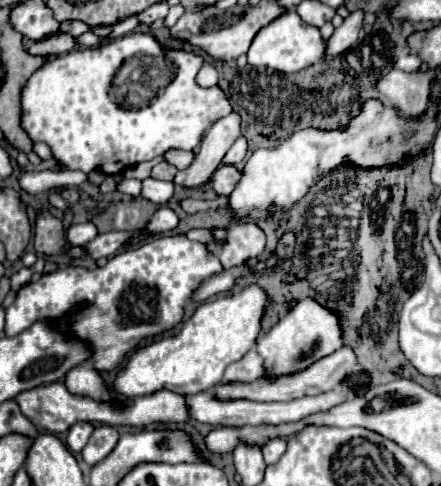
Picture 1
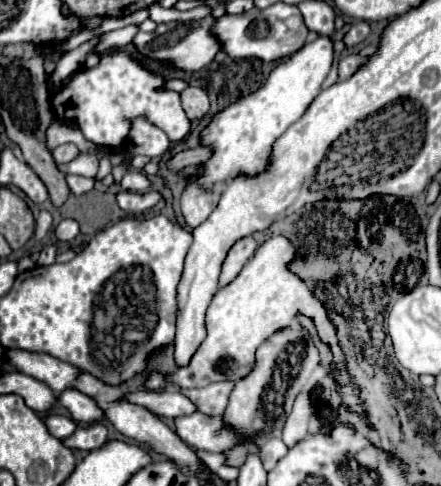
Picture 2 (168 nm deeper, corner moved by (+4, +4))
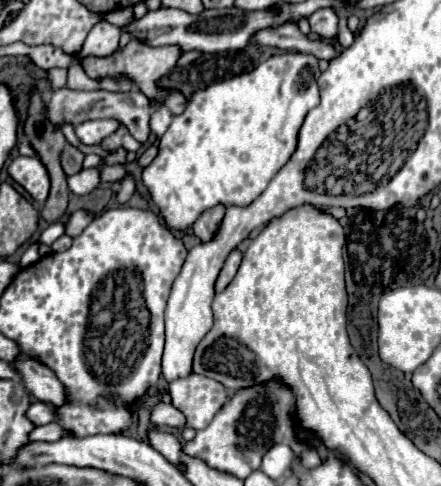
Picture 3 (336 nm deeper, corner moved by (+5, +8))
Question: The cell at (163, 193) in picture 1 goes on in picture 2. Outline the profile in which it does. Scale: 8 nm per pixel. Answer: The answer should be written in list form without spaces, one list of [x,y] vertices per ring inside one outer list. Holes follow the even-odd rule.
[[[129,170],[125,172],[123,180],[121,180],[121,190],[129,190],[129,192],[145,192],[149,188],[149,180],[135,172],[135,170]]]

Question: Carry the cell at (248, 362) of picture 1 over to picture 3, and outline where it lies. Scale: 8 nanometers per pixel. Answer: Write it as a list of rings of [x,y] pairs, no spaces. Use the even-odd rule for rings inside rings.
[[[200,374],[172,380],[170,396],[172,404],[184,412],[188,426],[194,430],[206,428],[228,400],[228,392],[220,382]]]

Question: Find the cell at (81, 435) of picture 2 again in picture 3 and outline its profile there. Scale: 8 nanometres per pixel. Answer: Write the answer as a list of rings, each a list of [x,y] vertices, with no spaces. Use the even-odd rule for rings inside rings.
[[[50,422],[46,426],[36,426],[34,432],[30,434],[30,440],[34,440],[34,442],[56,442],[62,436],[66,436],[64,428],[58,422]]]

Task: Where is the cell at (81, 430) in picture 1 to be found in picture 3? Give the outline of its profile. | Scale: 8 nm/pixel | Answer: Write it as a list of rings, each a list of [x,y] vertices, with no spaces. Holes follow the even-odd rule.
[[[34,402],[34,404],[30,406],[30,410],[26,412],[26,416],[28,416],[36,426],[44,426],[44,424],[56,422],[54,408],[52,408],[50,404],[44,404],[44,402]]]

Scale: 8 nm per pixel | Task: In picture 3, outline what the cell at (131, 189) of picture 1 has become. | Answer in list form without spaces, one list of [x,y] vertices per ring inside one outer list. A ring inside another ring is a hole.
[[[100,168],[80,170],[74,176],[68,176],[68,188],[74,194],[88,194],[100,184]]]

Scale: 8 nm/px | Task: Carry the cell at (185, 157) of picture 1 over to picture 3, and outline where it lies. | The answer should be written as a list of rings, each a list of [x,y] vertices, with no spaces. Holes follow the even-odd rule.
[[[60,88],[52,94],[48,102],[48,118],[60,126],[62,122],[80,124],[90,118],[116,118],[120,124],[128,128],[128,132],[144,144],[150,138],[150,100],[140,94],[138,88],[132,88],[130,92],[108,92],[108,90],[92,90],[92,92],[80,92],[70,88]]]

